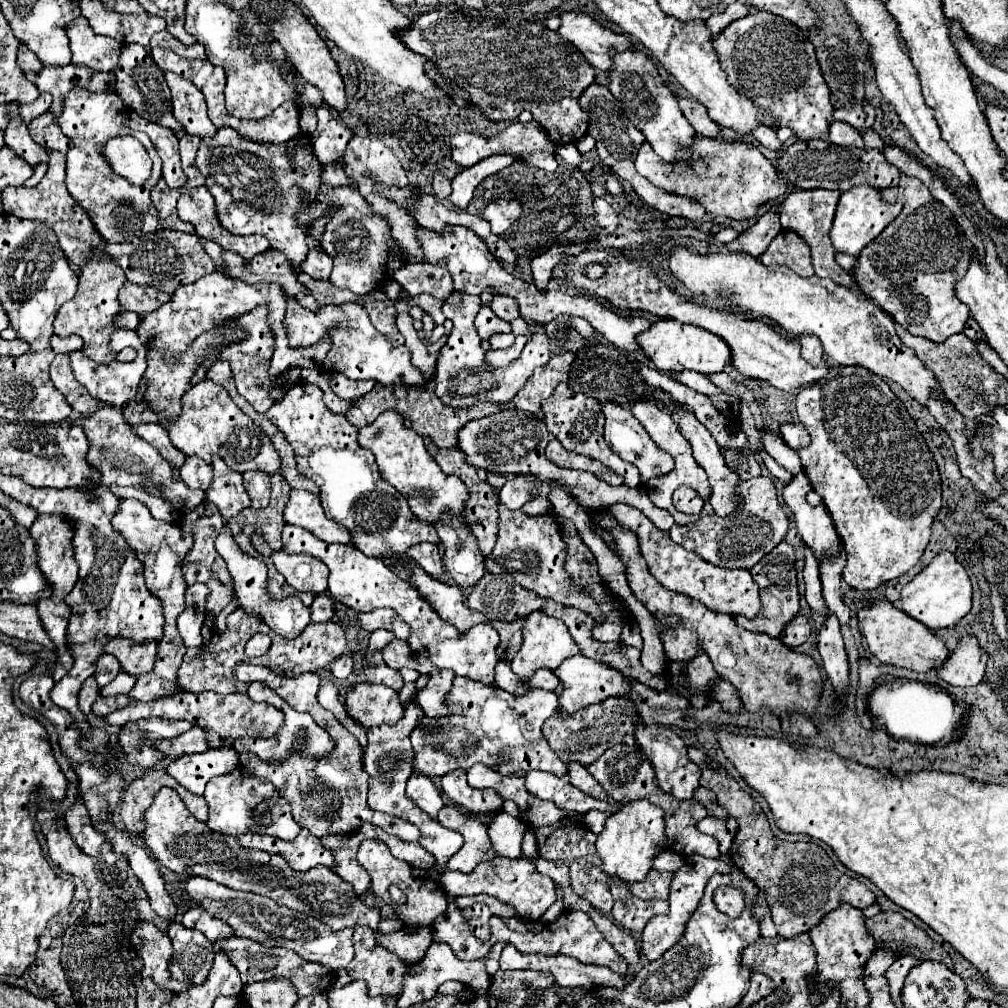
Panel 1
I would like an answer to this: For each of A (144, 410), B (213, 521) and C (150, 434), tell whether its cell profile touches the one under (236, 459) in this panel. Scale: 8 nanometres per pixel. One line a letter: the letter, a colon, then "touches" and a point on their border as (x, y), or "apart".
A: touches (181, 408)
B: apart
C: touches (174, 446)

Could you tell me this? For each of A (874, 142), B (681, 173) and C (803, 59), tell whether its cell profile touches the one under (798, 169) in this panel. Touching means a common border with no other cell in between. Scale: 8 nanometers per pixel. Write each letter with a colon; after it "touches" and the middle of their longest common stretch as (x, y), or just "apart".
A: touches (874, 148)
B: touches (783, 177)
C: touches (813, 138)

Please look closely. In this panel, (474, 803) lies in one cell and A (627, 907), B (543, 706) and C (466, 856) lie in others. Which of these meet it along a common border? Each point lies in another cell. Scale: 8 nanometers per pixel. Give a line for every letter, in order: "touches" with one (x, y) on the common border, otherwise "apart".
A: apart
B: touches (454, 770)
C: touches (463, 809)

